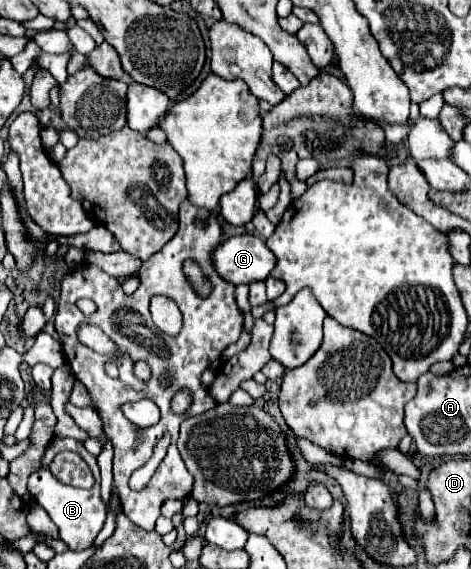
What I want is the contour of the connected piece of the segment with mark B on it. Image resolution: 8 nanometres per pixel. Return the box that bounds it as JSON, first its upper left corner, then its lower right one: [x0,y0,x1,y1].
[27,439,107,551]

